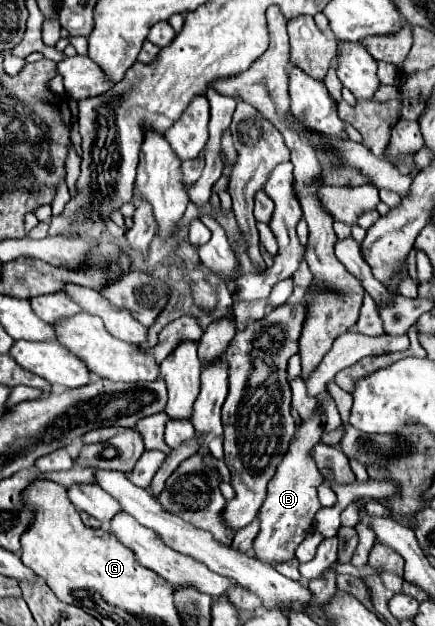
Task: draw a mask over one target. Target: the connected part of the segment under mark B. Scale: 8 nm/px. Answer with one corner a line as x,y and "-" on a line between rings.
317,404
313,416
309,420
299,422
299,430
295,432
289,450
277,468
277,474
271,478
267,486
267,498
259,512
261,530
253,544
257,558
267,564
287,562
295,556
295,548
303,542
307,528
313,524
313,518
321,508
317,498
317,486
323,484
323,476
317,470
317,464
313,462
311,450
321,442
323,426
325,426
325,412
321,404

